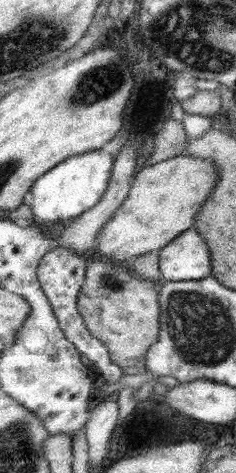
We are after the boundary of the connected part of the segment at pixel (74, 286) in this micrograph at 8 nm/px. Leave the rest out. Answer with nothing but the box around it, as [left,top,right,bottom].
[38,247,124,384]

